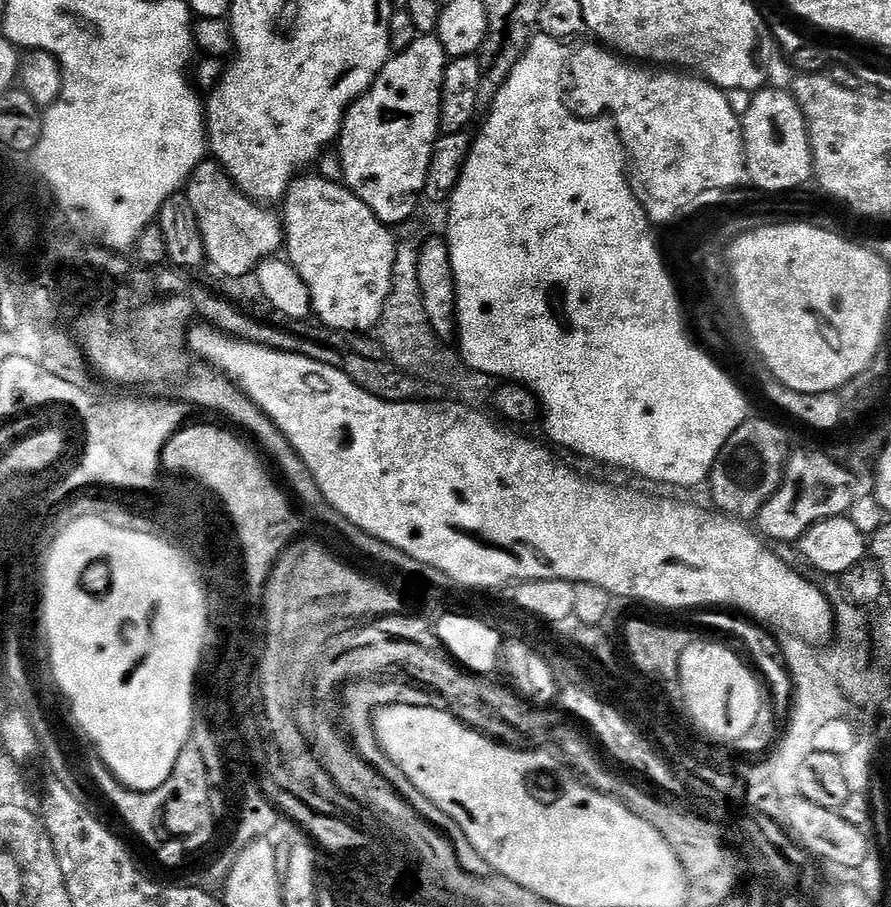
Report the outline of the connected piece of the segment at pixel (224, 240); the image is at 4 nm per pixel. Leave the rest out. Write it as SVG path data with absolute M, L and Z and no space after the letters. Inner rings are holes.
M205 158L197 166L188 179L186 195L190 210L194 210L194 218L198 218L198 230L202 234L207 263L212 263L222 275L255 273L260 263L275 257L285 247L281 217L277 213L275 216L271 207L251 200L240 191L215 159Z

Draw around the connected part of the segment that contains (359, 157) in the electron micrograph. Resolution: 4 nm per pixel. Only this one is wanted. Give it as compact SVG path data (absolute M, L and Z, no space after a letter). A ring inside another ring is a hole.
M417 35L413 44L404 52L395 53L386 62L386 66L382 71L376 75L376 80L369 88L364 91L353 103L349 106L347 114L344 116L344 121L340 127L340 134L338 137L338 149L340 148L340 168L344 171L342 177L343 183L351 192L358 198L362 198L362 202L366 202L366 206L370 206L370 210L374 210L374 214L383 224L389 226L397 226L403 220L408 220L417 211L418 203L421 199L424 183L426 182L426 170L430 170L430 154L432 147L436 141L436 137L441 135L440 130L440 95L442 94L442 78L444 71L449 62L449 56L445 54L444 48L441 46L439 40L435 35Z

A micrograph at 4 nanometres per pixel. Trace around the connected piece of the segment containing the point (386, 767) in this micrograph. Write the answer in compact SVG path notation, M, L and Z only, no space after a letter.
M359 678L351 681L344 689L344 724L347 739L350 741L356 753L362 757L371 768L373 768L380 777L388 784L392 785L392 789L400 795L400 797L415 810L417 817L427 827L433 828L435 832L445 836L452 843L452 848L456 852L456 862L459 871L469 872L475 876L488 876L490 869L485 864L484 859L476 854L474 846L470 846L470 838L466 838L466 834L462 831L462 826L458 826L458 822L454 822L454 818L450 818L443 810L438 810L438 806L434 806L434 802L430 802L430 798L426 798L426 794L422 794L422 790L418 790L418 786L414 786L414 782L410 782L410 778L406 778L406 774L402 770L398 770L398 766L394 766L394 762L390 762L390 758L382 750L382 746L378 742L376 732L372 728L372 718L378 708L386 706L418 706L419 708L444 708L444 699L440 693L431 691L423 686L415 688L412 684L399 684L396 680L380 680L382 678Z

